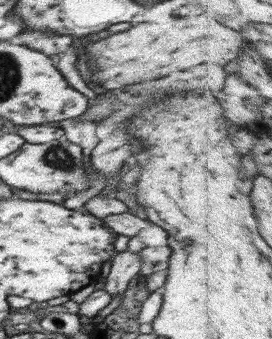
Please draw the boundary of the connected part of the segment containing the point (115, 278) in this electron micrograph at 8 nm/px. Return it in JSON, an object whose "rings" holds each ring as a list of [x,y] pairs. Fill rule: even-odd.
{"rings":[[[126,249],[123,252],[116,252],[116,257],[111,261],[111,269],[105,280],[104,290],[108,294],[124,296],[129,282],[138,274],[141,269],[141,256],[139,253]]]}

